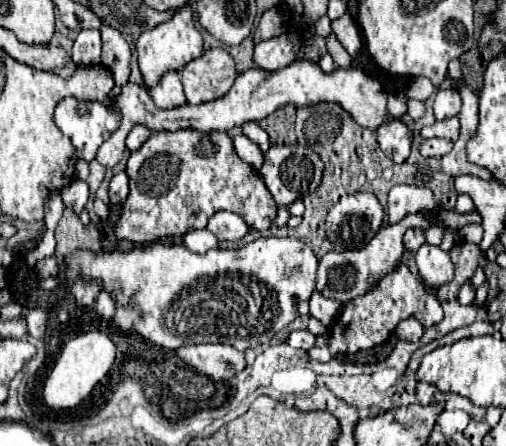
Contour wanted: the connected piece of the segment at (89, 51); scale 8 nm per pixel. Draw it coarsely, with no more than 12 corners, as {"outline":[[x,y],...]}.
{"outline":[[81,30],[71,58],[75,64],[97,64],[99,30]]}

